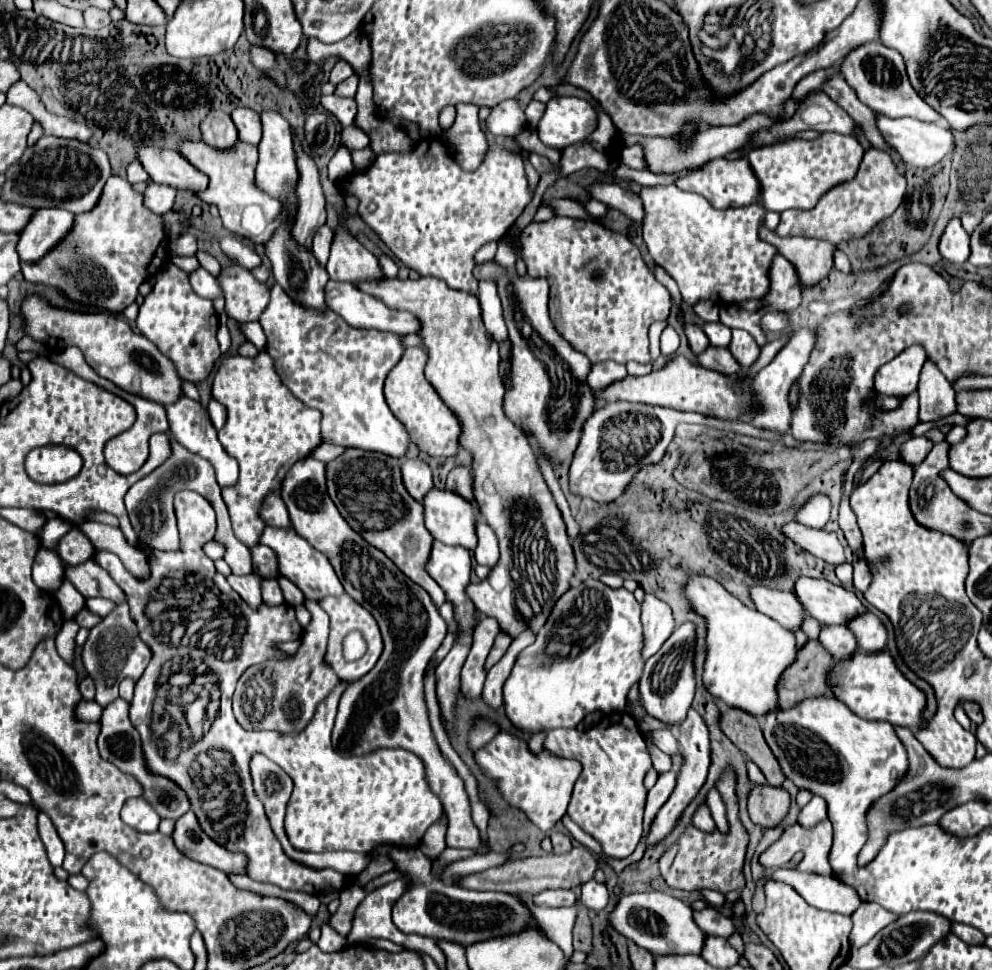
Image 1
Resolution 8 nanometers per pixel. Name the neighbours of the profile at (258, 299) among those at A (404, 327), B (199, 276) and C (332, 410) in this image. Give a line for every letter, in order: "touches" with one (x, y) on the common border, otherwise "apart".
A: apart
B: touches (220, 286)
C: touches (266, 305)

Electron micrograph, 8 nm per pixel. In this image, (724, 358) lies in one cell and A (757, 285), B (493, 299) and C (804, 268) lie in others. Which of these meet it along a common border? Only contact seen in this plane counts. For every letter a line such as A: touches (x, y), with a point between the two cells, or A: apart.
A: apart
B: apart
C: apart

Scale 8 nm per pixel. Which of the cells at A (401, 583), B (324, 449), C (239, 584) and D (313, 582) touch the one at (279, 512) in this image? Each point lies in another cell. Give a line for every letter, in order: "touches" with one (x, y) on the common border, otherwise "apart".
A: touches (286, 510)
B: apart
C: apart
D: touches (279, 527)

